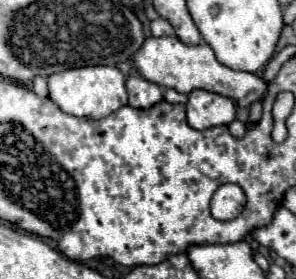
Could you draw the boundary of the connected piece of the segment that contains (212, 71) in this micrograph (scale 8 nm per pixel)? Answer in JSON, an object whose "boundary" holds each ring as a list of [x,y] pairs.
{"boundary":[[[148,37],[142,45],[142,49],[134,55],[136,69],[140,75],[160,87],[176,89],[178,93],[190,93],[192,89],[204,89],[214,91],[218,95],[230,97],[240,107],[250,107],[256,101],[262,101],[262,97],[268,91],[268,83],[264,77],[248,71],[234,71],[226,65],[218,63],[214,57],[214,51],[208,43],[198,45],[186,45],[178,37]]]}

